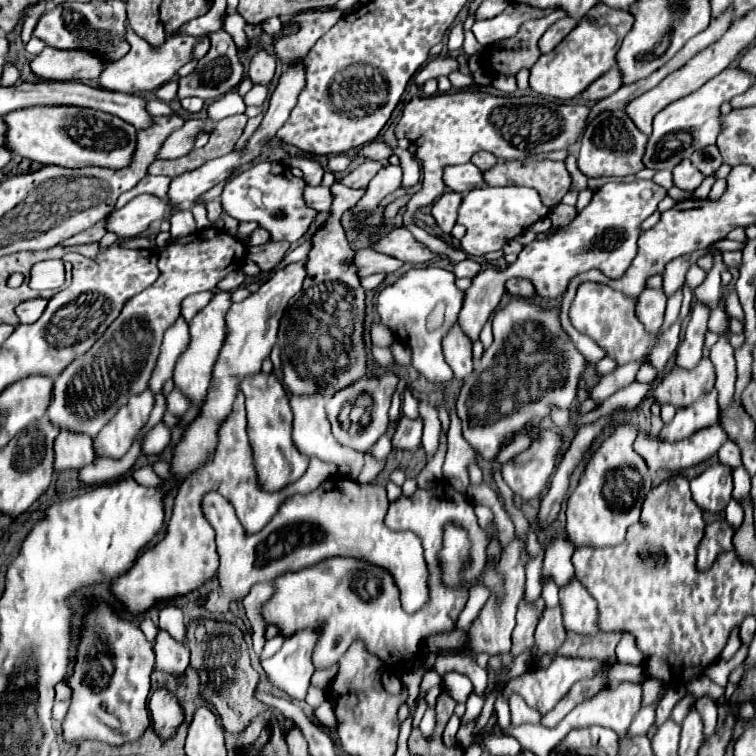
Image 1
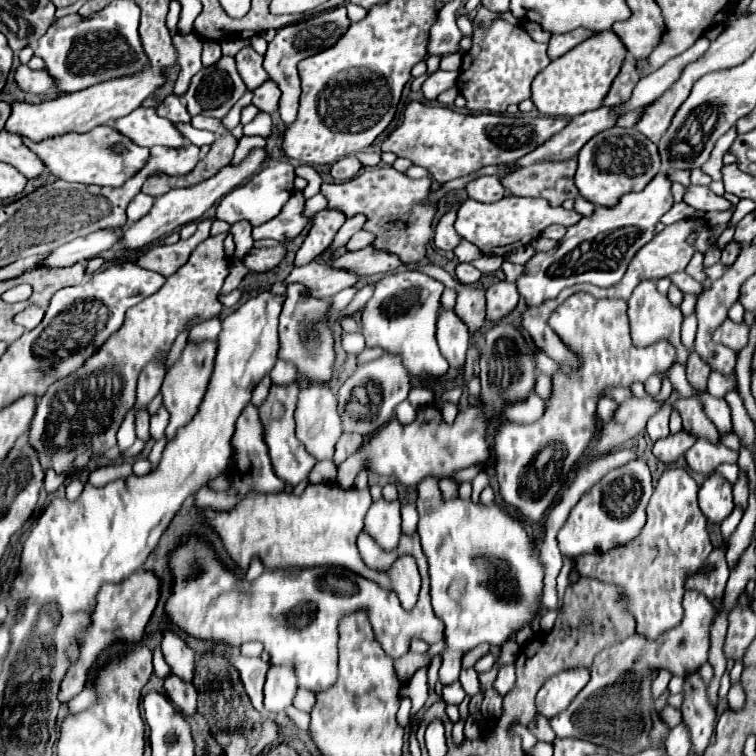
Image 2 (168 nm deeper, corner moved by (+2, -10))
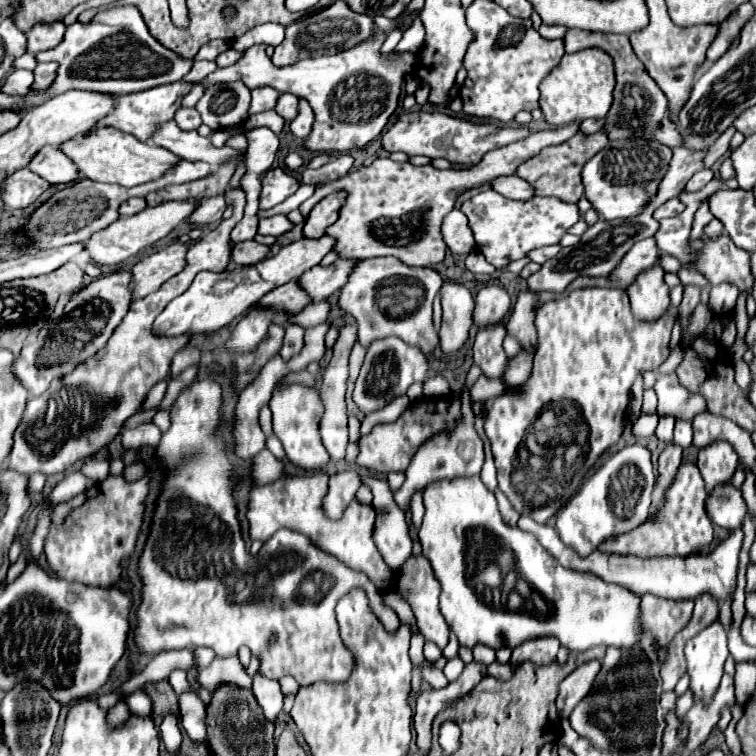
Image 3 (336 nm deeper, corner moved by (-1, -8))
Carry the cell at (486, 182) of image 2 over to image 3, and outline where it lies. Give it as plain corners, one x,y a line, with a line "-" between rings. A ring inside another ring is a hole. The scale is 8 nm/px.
516,174
514,176
500,176
492,182
492,188
496,192
500,192
502,196
506,198
512,198
512,200
530,200
534,198
534,186
528,184
526,180
518,178

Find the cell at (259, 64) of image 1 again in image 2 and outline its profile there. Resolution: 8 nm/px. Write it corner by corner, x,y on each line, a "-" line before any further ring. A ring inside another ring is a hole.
267,78
263,84
257,86
257,90
253,90
253,104
255,104
259,110
271,114
271,112
277,110
279,96
281,96
279,86
277,86
271,78

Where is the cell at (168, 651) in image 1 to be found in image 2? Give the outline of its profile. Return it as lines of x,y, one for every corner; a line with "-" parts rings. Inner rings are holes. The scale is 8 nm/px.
169,674
167,678
165,678
165,692
167,692
167,696
171,698
171,702
185,714
185,716
189,716
189,714
193,714
195,712
195,708
197,708
197,690
195,690
195,686
191,684
191,682
185,682
183,678
179,678
177,674

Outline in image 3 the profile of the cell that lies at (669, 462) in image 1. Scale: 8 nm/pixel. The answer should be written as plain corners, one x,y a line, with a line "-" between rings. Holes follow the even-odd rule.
716,440
698,452
698,468
706,482
706,492
710,494
714,488
728,484
738,468
738,454
732,444
724,440

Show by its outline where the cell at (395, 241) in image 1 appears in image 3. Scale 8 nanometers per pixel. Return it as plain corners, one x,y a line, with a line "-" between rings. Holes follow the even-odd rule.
336,260
330,266
314,266
304,276
298,278
298,286
310,296
312,304
330,298
348,282
348,272
352,272
356,260

